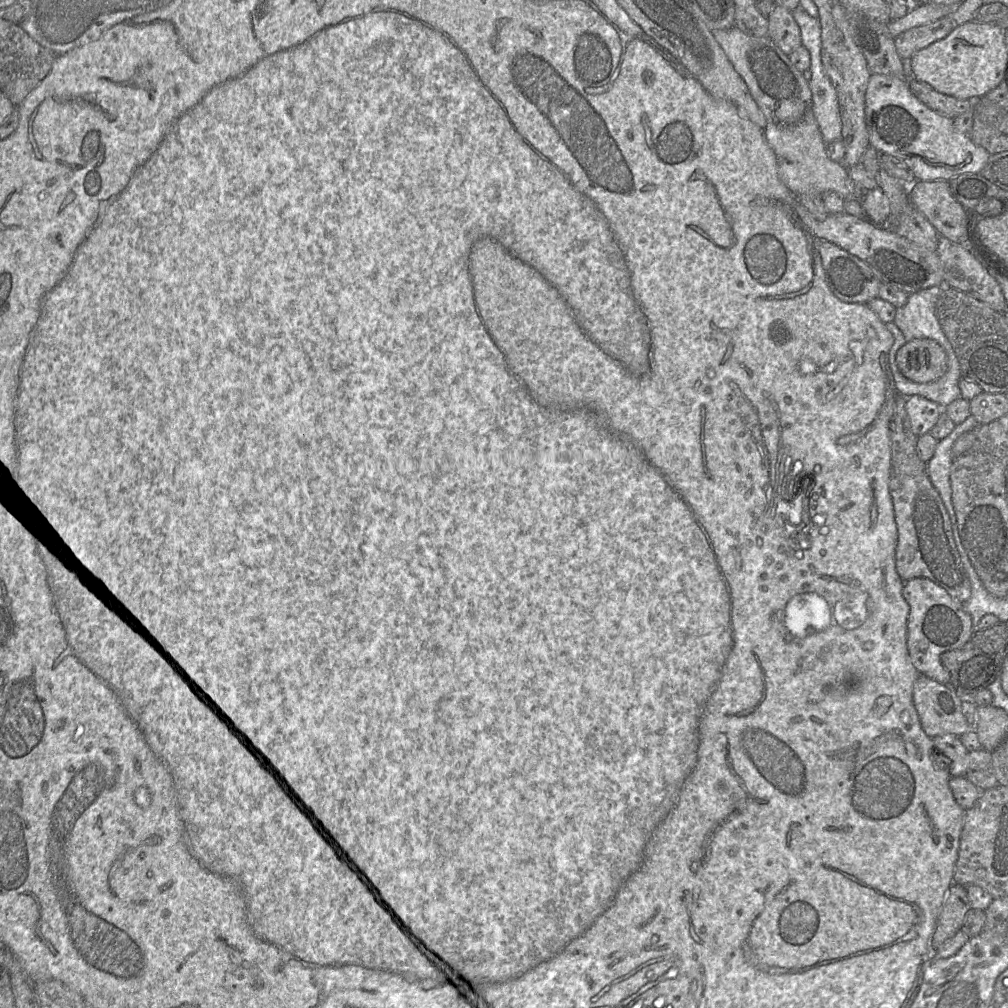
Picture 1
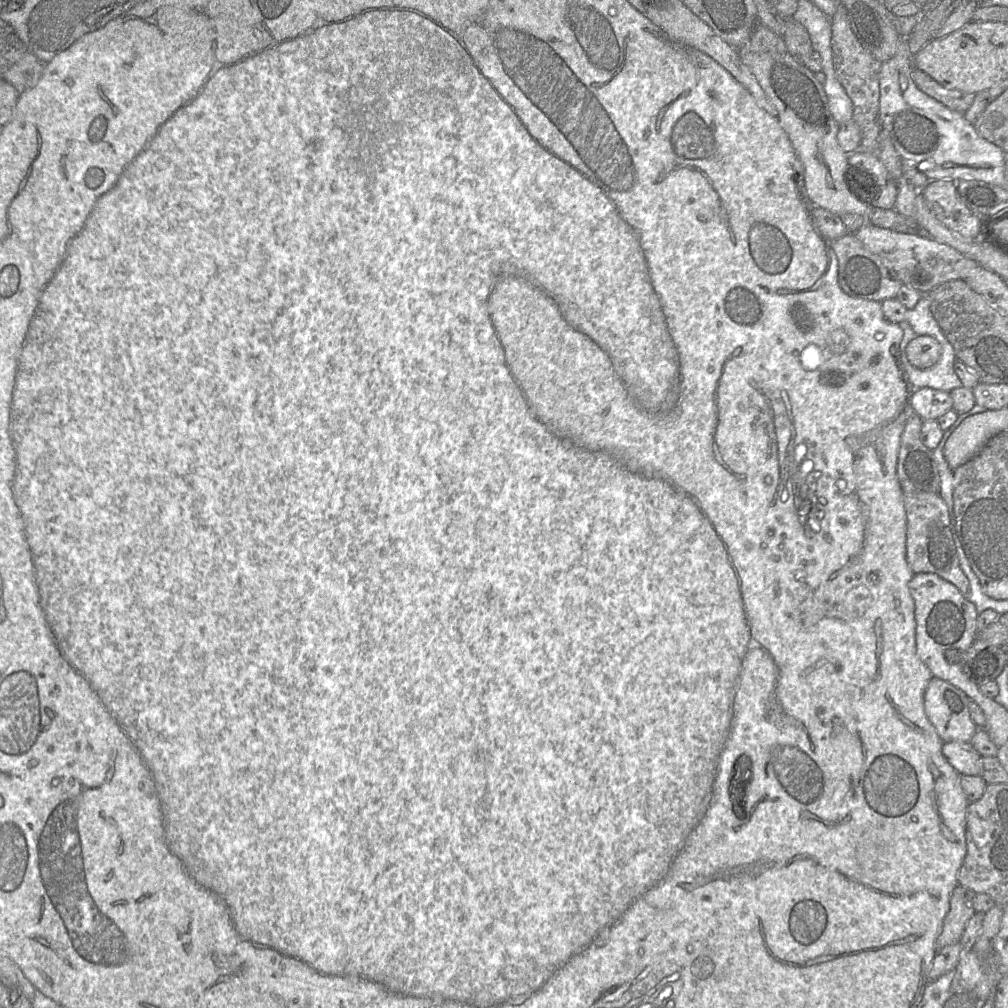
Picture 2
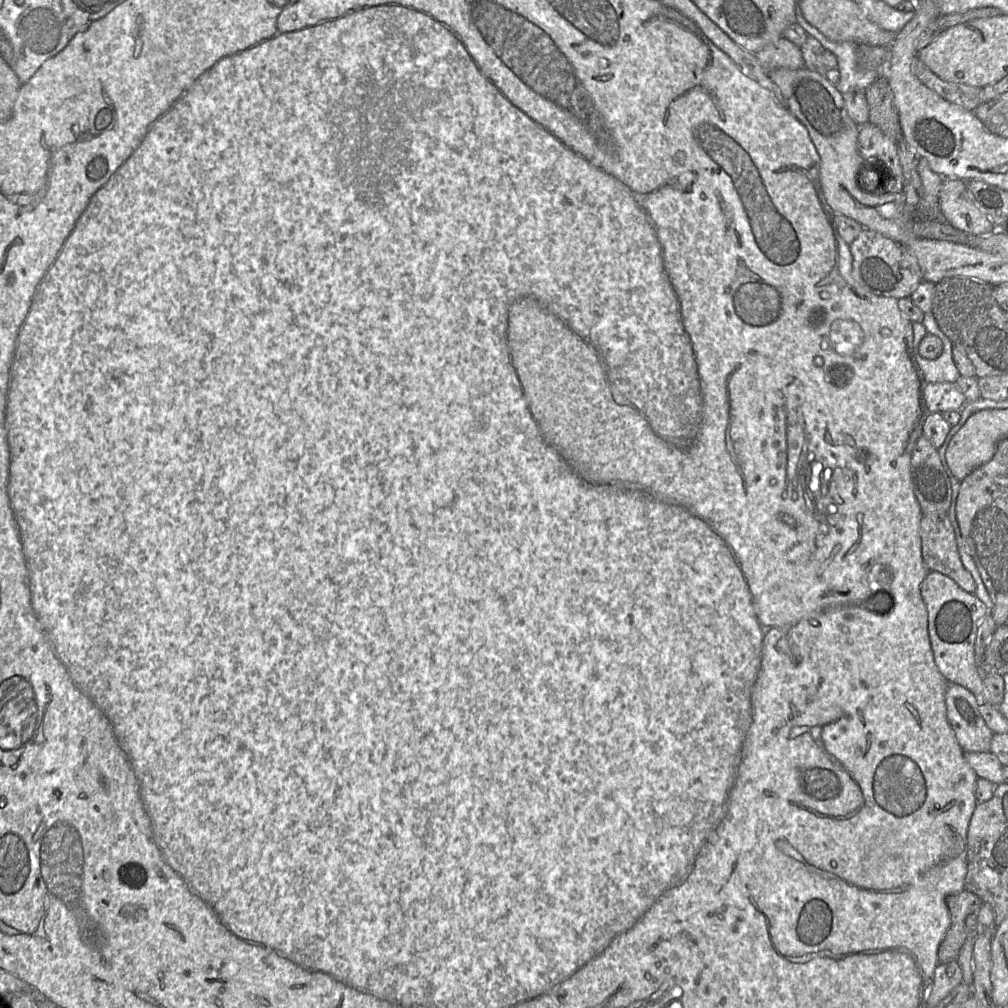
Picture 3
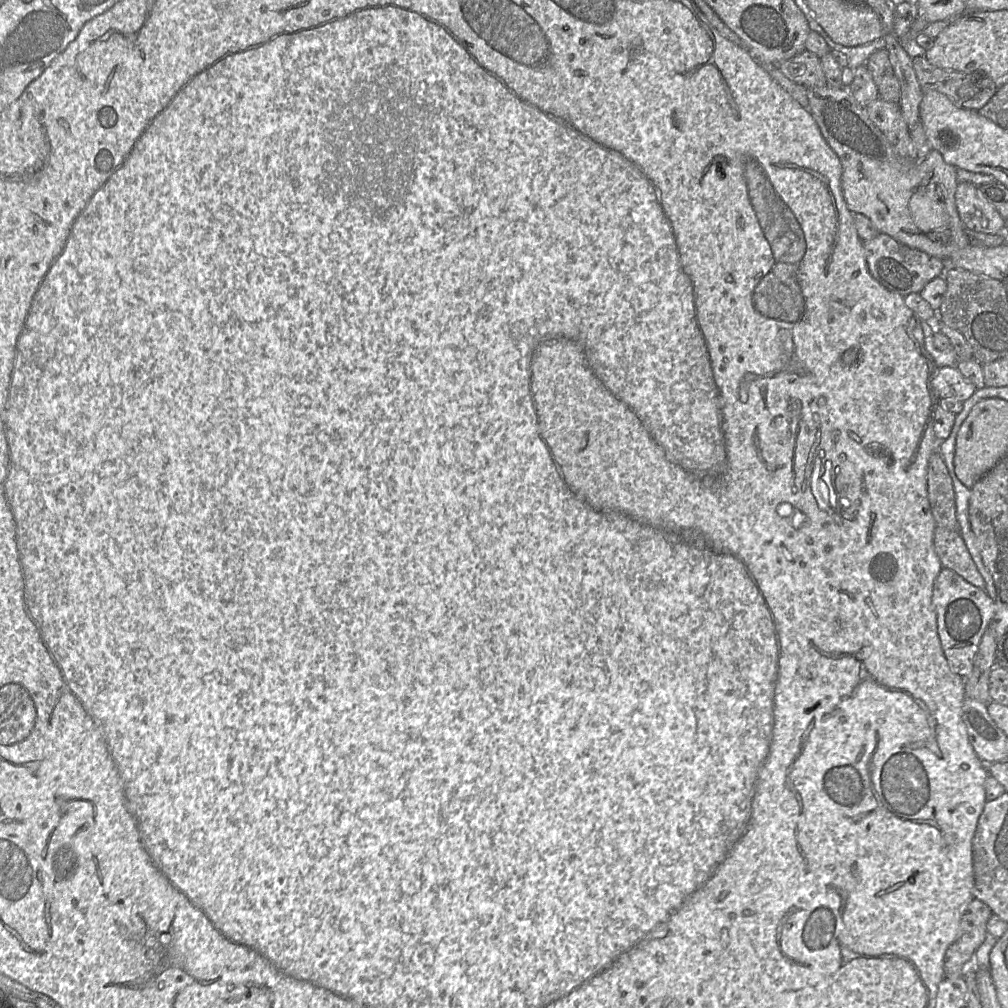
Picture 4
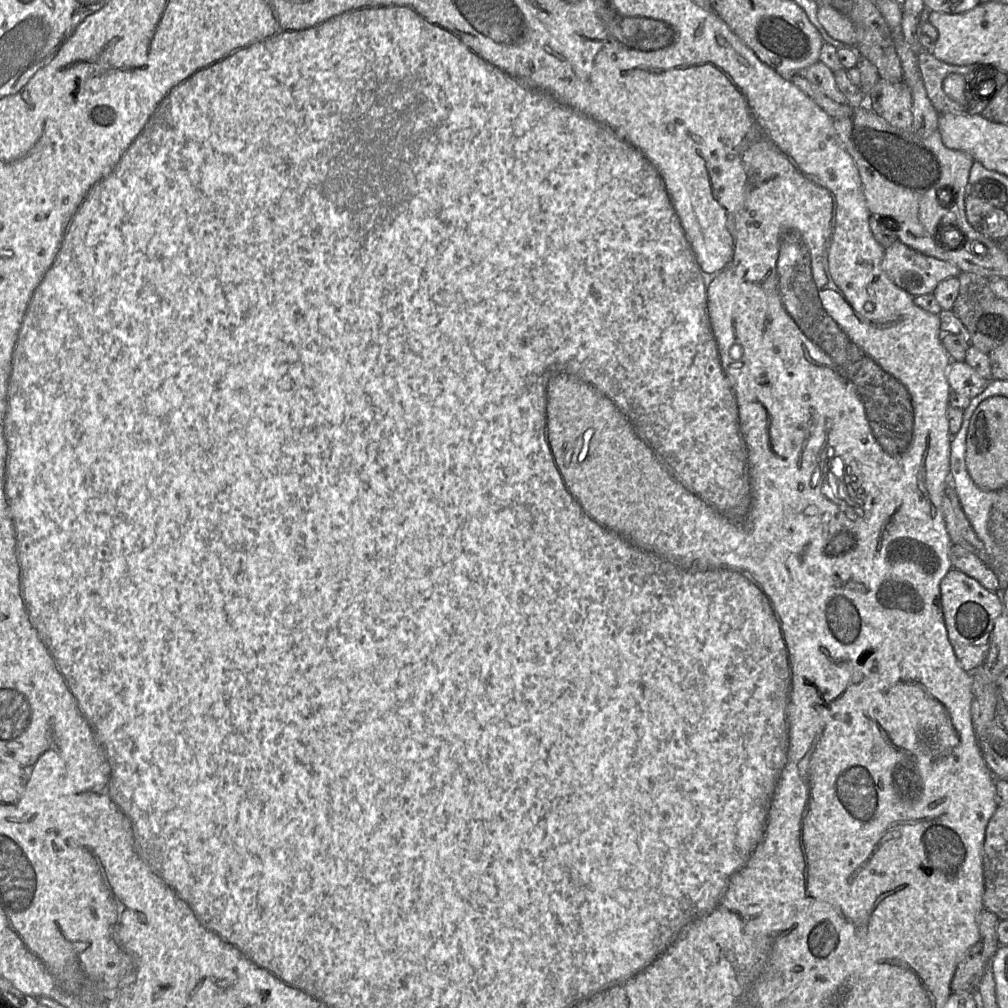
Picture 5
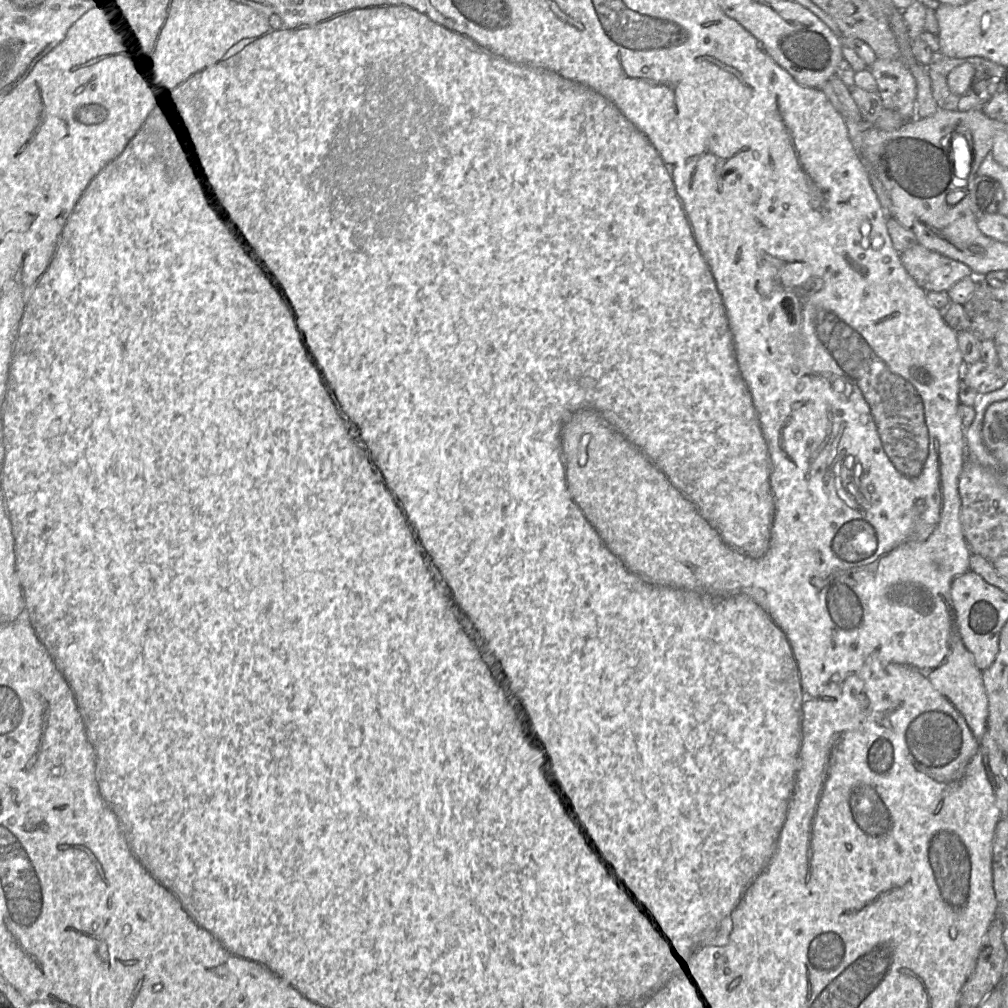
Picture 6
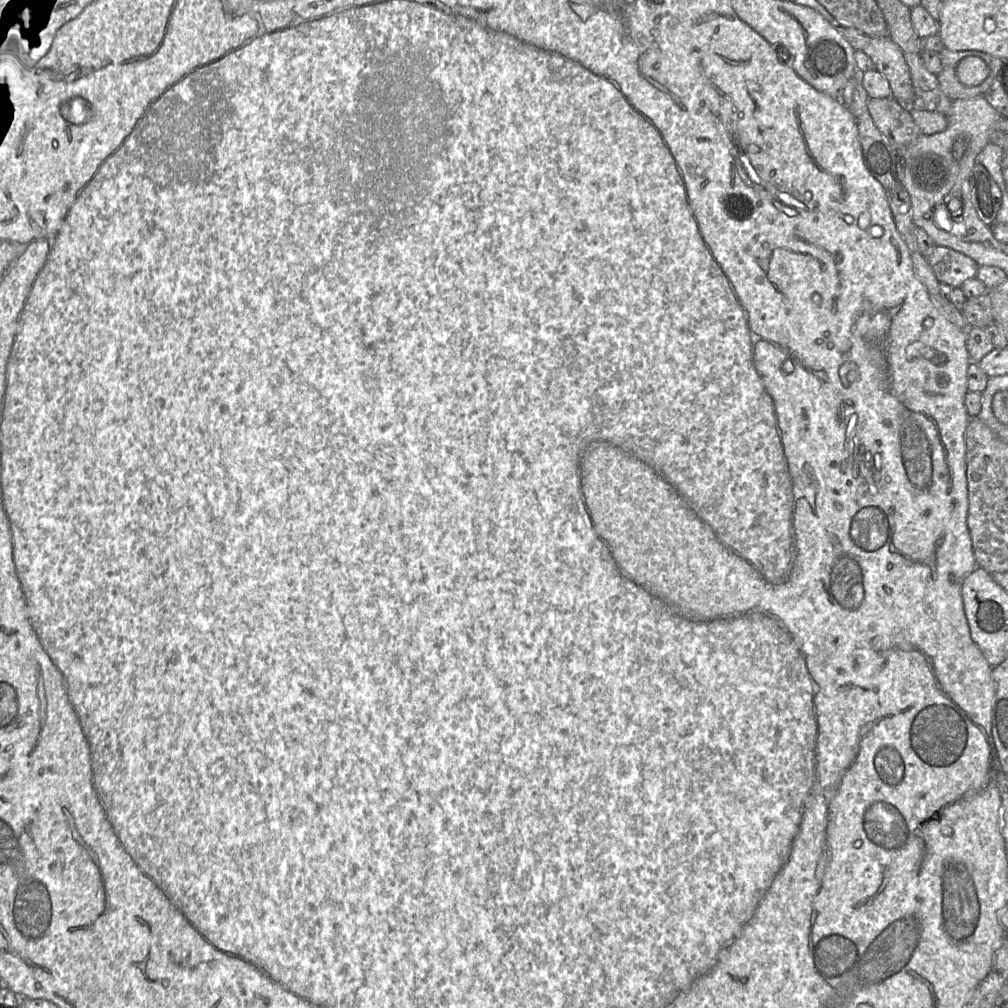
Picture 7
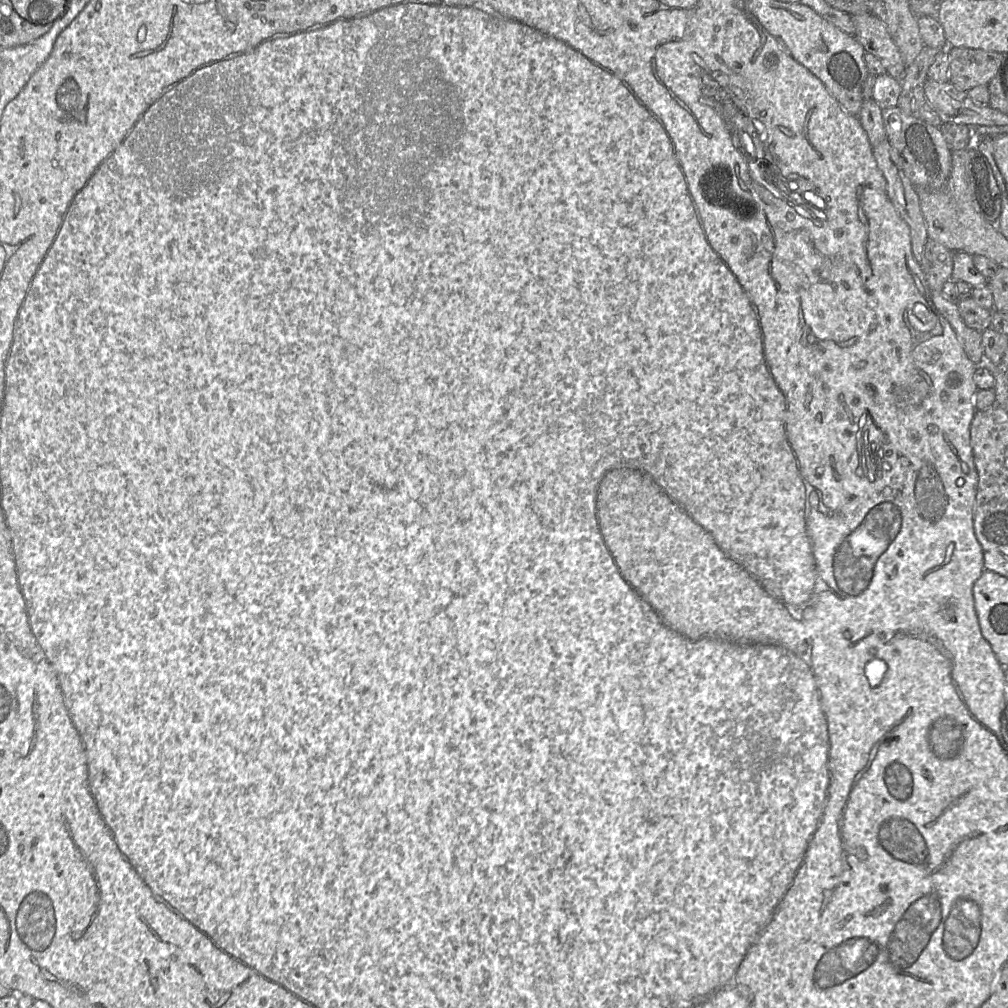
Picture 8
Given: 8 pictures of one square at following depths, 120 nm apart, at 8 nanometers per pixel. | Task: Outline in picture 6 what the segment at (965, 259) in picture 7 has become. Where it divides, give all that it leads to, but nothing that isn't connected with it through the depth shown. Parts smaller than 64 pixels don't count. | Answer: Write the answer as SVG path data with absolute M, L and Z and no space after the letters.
M920 244L902 252L900 260L907 273L926 292L948 291L958 281L974 276L967 265Z

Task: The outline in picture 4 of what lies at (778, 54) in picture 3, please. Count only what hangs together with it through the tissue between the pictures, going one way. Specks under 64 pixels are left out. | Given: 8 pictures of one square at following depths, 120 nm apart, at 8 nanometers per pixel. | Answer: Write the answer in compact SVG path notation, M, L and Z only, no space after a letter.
M807 50L781 62L777 68L788 79L807 88L827 86L819 57Z

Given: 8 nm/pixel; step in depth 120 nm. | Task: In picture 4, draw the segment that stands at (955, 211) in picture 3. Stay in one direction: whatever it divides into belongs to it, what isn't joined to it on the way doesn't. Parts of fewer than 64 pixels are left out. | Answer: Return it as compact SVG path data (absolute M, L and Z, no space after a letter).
M959 182L955 203L959 217L967 229L985 234L1003 234L1006 231L1006 220L974 184Z

